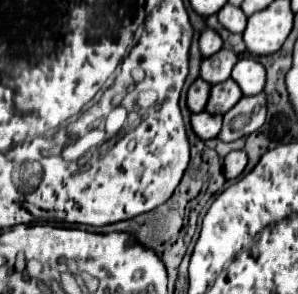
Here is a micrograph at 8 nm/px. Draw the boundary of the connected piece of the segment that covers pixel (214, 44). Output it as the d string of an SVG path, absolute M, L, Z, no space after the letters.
M205 29L199 37L199 51L203 57L211 57L213 53L217 53L221 49L221 45L223 45L223 41L213 29Z

